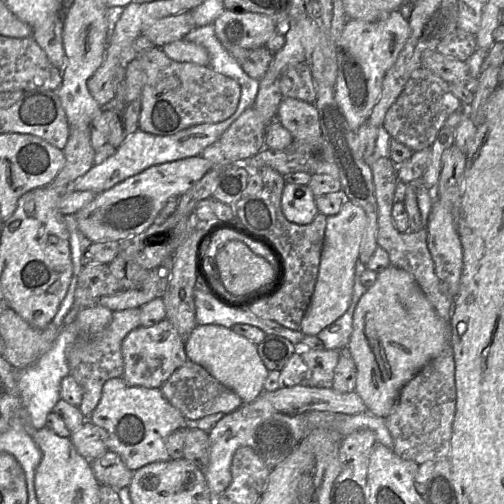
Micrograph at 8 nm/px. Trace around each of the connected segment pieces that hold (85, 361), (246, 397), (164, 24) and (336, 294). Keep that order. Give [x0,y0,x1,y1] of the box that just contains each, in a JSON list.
[[68,308,141,420],[185,324,269,403],[142,11,195,48],[300,200,367,336]]

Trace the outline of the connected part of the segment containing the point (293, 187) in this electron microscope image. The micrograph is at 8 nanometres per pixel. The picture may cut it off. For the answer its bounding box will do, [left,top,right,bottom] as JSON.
[281,182,319,225]

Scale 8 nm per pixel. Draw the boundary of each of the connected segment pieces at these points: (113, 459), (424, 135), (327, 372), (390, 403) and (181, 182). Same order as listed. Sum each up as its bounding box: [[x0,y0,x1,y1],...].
[[91,451,133,490],[382,67,461,152],[302,349,341,388],[348,265,451,418],[75,156,212,243]]

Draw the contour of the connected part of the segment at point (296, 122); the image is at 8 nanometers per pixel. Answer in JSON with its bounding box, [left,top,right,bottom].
[277,97,322,141]

